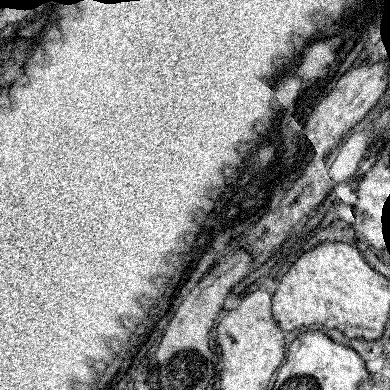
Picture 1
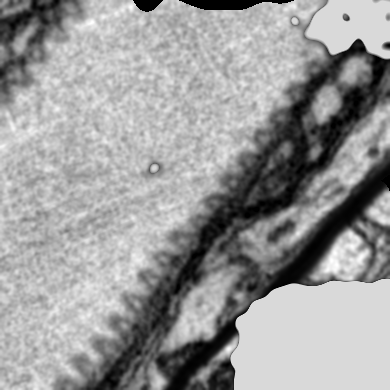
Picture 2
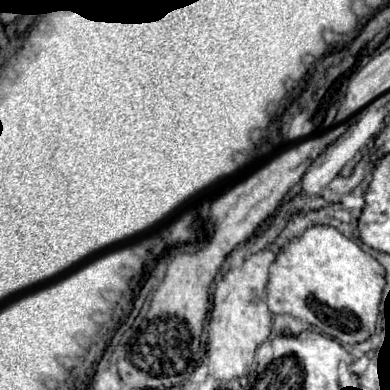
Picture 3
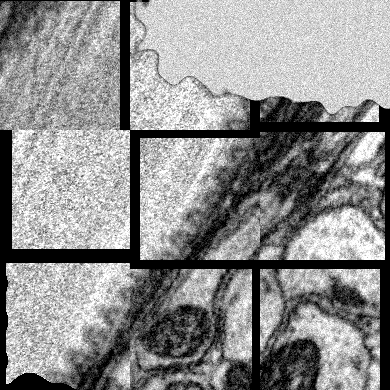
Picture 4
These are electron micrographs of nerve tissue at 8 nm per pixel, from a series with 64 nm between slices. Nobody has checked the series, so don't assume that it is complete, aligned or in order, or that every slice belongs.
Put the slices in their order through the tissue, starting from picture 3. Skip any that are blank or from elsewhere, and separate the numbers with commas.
3, 4, 1, 2

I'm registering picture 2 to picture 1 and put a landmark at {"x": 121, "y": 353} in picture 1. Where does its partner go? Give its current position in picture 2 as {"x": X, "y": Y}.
{"x": 131, "y": 336}

